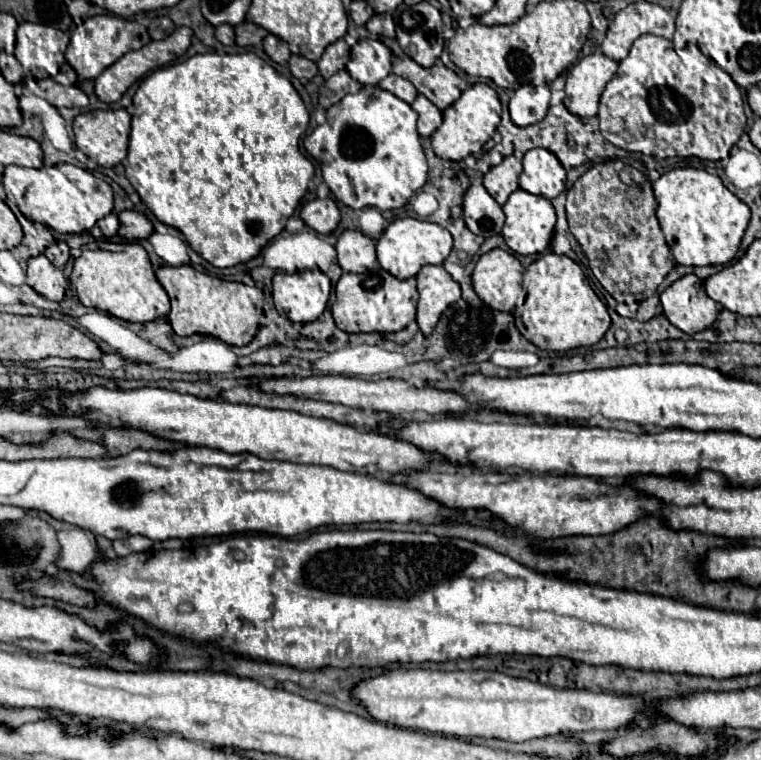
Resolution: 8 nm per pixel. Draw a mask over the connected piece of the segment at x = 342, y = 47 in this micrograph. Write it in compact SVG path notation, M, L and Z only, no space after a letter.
M337 40L331 46L327 46L327 50L323 52L321 60L317 62L319 74L327 80L335 72L343 70L347 66L347 62L349 62L349 44L345 40Z

